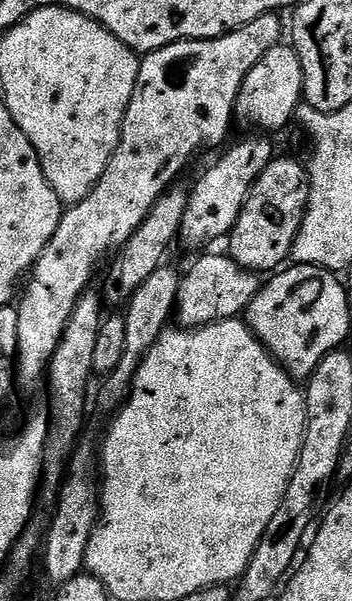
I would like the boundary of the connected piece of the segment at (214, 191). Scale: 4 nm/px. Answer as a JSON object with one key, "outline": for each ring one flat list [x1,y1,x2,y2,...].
{"outline":[[257,136,261,137,245,137,242,141,235,142,233,146,230,144,224,150,226,153,194,185,191,185,187,209,183,211,183,221,179,232,180,244,204,250,209,247,204,245,209,245,220,237,221,240,228,238,232,233,255,179,275,157,272,143,265,138,268,136]]}

